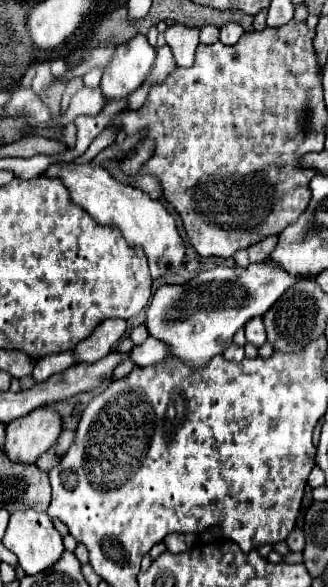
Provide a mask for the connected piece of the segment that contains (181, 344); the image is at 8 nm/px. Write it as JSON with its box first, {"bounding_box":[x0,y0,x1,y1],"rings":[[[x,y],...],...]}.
{"bounding_box":[144,262,298,370],"rings":[[[270,262],[250,264],[248,268],[216,266],[202,270],[186,284],[160,286],[150,300],[144,324],[152,338],[170,346],[170,356],[198,370],[222,354],[232,344],[232,336],[250,318],[264,316],[294,282],[298,282],[298,278],[288,276]]]}

